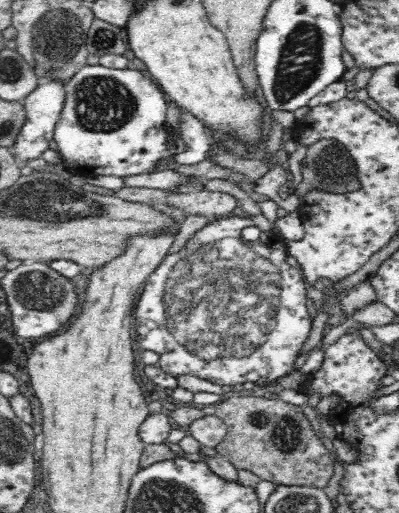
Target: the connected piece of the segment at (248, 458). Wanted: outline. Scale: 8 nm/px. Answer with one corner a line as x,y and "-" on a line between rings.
230,395
214,406
215,415
227,425
226,437
215,450
235,468
287,486
324,489
328,485
334,473
334,461
306,418
303,406
250,395

